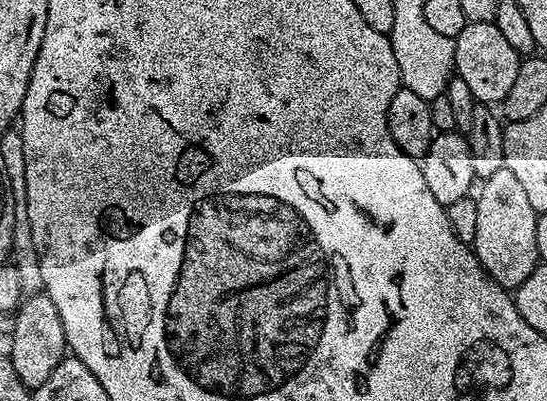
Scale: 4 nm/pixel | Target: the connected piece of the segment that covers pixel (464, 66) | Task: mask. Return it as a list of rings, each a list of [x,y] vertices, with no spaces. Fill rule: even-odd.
[[[466,21],[463,32],[455,39],[456,77],[467,83],[471,88],[471,96],[481,104],[500,104],[507,96],[515,75],[519,73],[523,58],[511,48],[511,44],[499,32],[494,22]]]

